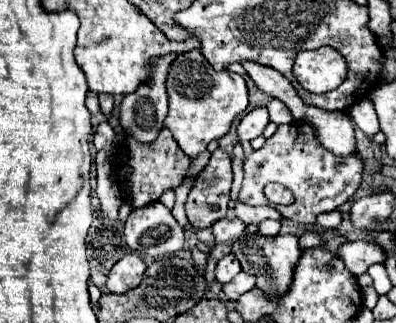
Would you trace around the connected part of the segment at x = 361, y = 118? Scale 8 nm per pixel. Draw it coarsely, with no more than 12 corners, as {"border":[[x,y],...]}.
{"border":[[370,98],[350,108],[354,124],[368,138],[380,130]]}

